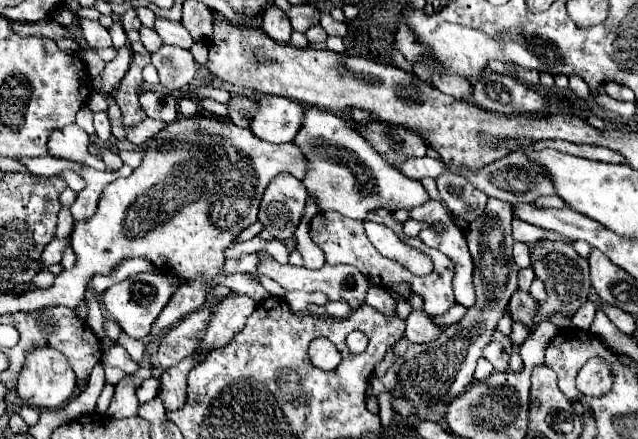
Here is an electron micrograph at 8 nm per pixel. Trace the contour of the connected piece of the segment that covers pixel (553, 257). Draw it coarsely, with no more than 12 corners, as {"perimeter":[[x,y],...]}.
{"perimeter":[[530,244],[532,270],[548,298],[530,326],[512,322],[522,344],[556,312],[574,316],[588,300],[588,260],[572,244]]}

